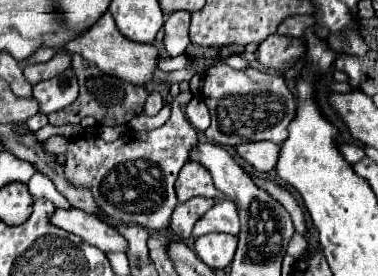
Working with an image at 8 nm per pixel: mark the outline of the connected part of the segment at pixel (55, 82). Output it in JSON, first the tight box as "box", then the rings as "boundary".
{"box":[33,68,79,114],"boundary":[[[71,68],[61,72],[55,78],[41,80],[33,86],[33,96],[39,102],[39,110],[43,114],[51,114],[67,108],[75,102],[79,94],[79,85]]]}

